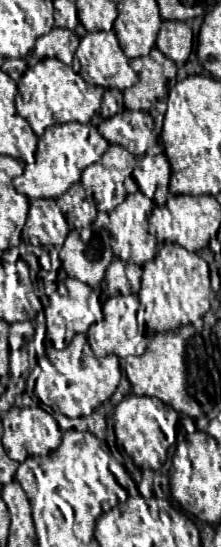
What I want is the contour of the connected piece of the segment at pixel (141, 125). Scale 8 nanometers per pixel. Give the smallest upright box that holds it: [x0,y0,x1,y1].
[99,109,164,162]

